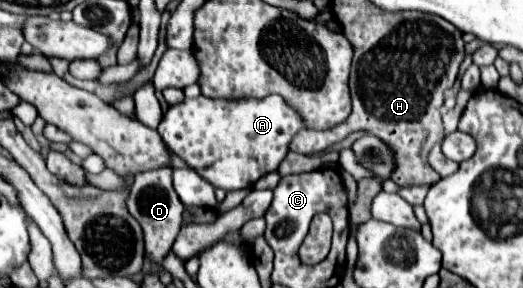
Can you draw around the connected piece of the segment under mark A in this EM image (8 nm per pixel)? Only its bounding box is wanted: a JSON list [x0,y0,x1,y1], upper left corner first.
[158,94,304,192]

